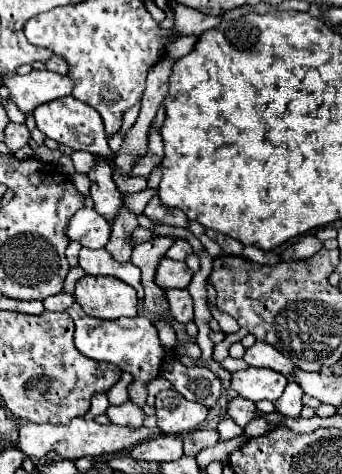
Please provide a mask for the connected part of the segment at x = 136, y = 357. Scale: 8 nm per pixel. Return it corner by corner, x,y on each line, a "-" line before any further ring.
74,304
68,310
68,314
72,316
72,320
76,324
76,334
74,334
76,348
84,356
88,356
92,360
112,362
112,364
120,366
124,372
130,372
132,374
132,382
128,386
128,398
130,398
130,402
134,402
140,408
146,406
146,398
148,398
146,386
148,386
150,380
158,378
158,368
162,366
166,356
190,356
190,358
198,358
200,356
200,348
194,344
194,340
178,342
170,350
166,350
160,344
160,340
158,340
156,326
146,316
118,318
118,320
100,320
100,318
88,316
78,304

